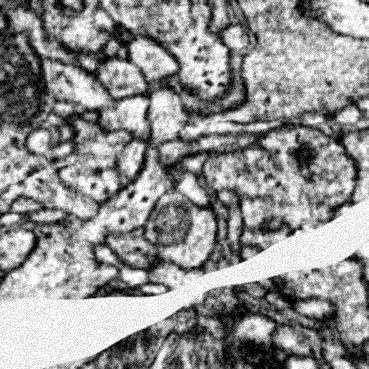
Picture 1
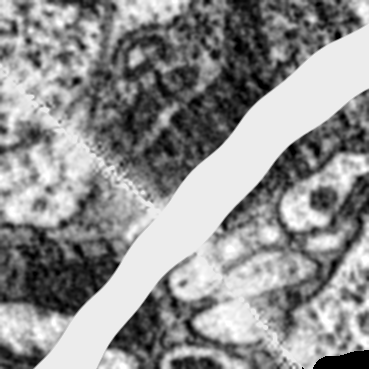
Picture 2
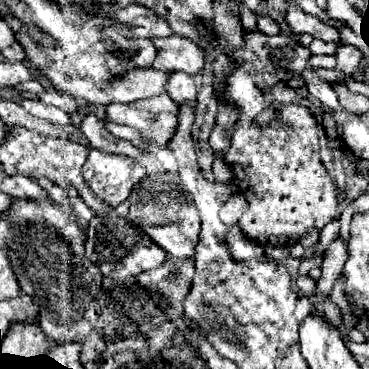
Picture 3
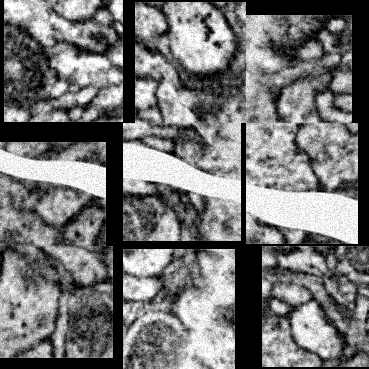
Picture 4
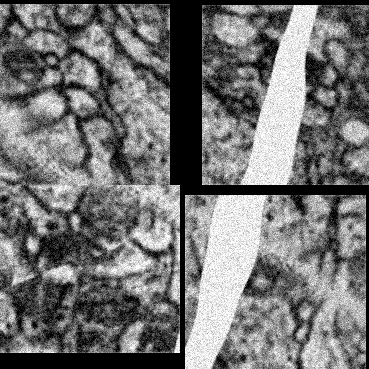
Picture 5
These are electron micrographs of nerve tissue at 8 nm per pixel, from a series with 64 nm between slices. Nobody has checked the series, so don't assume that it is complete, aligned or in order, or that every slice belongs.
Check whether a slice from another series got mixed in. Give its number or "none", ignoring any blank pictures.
2

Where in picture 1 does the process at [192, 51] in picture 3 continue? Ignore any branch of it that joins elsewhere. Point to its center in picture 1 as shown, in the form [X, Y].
[156, 64]

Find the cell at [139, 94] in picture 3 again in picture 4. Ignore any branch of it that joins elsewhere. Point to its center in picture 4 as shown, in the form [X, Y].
[69, 63]

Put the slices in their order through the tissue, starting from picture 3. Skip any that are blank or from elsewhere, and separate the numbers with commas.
3, 5, 4, 1

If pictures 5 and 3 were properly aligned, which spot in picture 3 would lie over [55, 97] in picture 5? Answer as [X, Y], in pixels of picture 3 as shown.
[145, 72]

